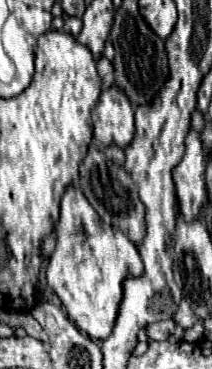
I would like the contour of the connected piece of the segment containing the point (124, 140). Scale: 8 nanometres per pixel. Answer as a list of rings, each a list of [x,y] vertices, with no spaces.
[[[118,85],[102,91],[96,107],[92,109],[94,139],[104,147],[118,145],[126,149],[134,137],[134,109]]]

